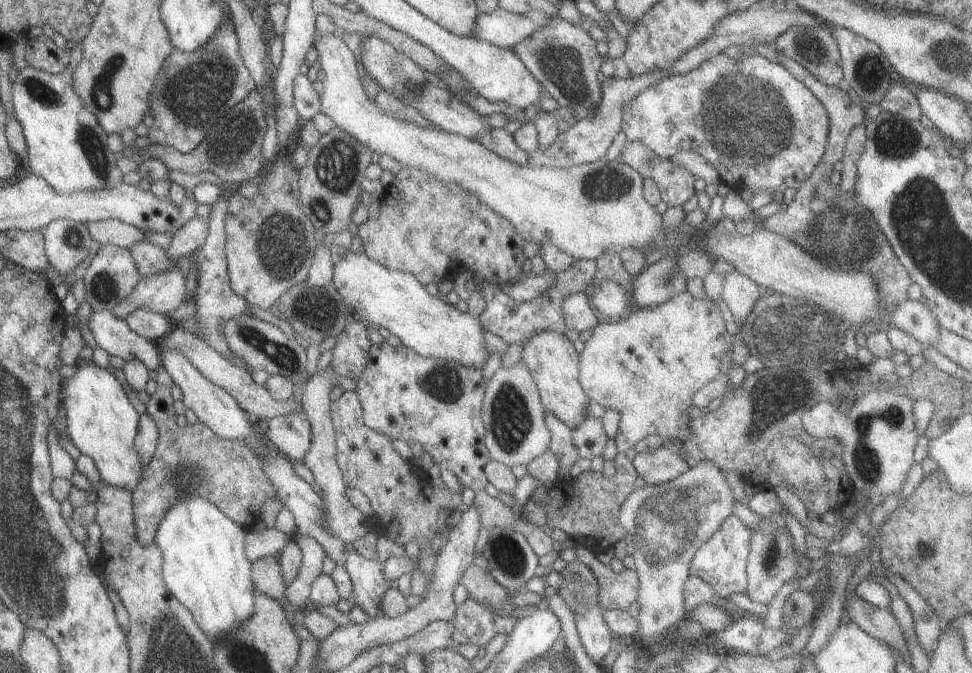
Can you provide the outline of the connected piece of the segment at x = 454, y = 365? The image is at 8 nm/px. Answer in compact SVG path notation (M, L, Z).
M385 340L377 346L371 346L369 348L369 360L367 360L367 366L365 370L361 372L359 378L355 378L355 394L359 398L359 404L363 408L363 424L369 428L369 430L375 430L391 440L399 438L403 442L407 442L409 446L411 444L421 444L421 452L427 452L433 456L433 464L439 468L439 470L451 470L453 476L457 478L457 482L463 486L463 488L469 488L473 492L477 490L483 490L485 484L487 484L487 478L483 474L483 466L491 460L489 452L487 452L487 446L485 446L485 424L481 422L481 406L483 406L483 396L485 396L485 382L483 382L483 376L481 376L481 368L467 368L467 366L461 366L459 362L443 362L439 358L423 358L419 354L415 354L411 348L405 348L405 346L389 346L385 344Z

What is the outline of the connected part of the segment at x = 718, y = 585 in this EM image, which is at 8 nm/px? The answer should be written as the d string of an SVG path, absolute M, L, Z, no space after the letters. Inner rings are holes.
M733 514L727 516L721 526L715 530L715 534L699 546L695 552L691 566L689 566L689 576L701 578L711 586L715 596L729 600L733 594L743 594L747 588L747 556L749 556L749 542L751 542L751 528L743 526Z

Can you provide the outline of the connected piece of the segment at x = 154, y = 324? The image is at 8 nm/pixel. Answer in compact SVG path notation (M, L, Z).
M139 308L125 318L127 326L149 342L159 342L175 324L165 316L147 308Z

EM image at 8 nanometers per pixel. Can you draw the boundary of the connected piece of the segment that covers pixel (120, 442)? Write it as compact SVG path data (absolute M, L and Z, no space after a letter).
M79 360L73 366L73 374L69 378L61 378L61 408L65 410L67 436L81 454L93 458L99 480L113 488L131 492L143 474L139 454L133 450L139 430L139 414L129 404L121 384L105 368L99 368L87 360Z

